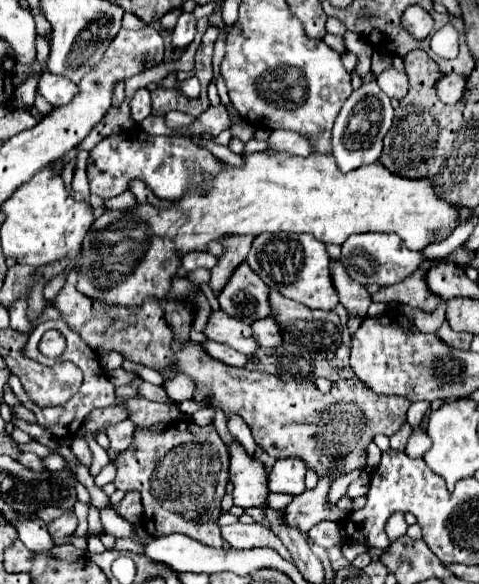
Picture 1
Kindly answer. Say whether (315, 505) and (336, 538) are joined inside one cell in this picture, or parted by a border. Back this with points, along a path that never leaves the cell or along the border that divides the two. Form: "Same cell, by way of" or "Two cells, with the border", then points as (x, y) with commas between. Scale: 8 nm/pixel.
Two cells, with the border (307, 534), (308, 531), (310, 531), (310, 529), (314, 525), (317, 525), (320, 521), (323, 520), (330, 520), (341, 524)

